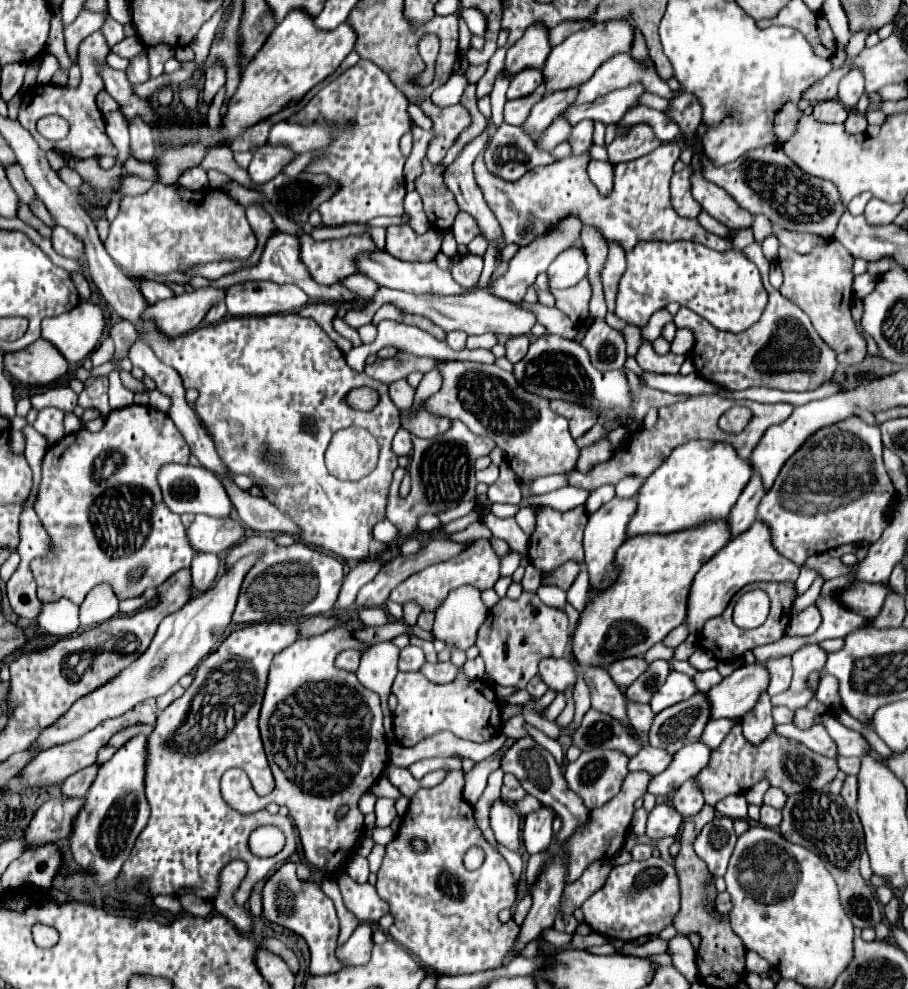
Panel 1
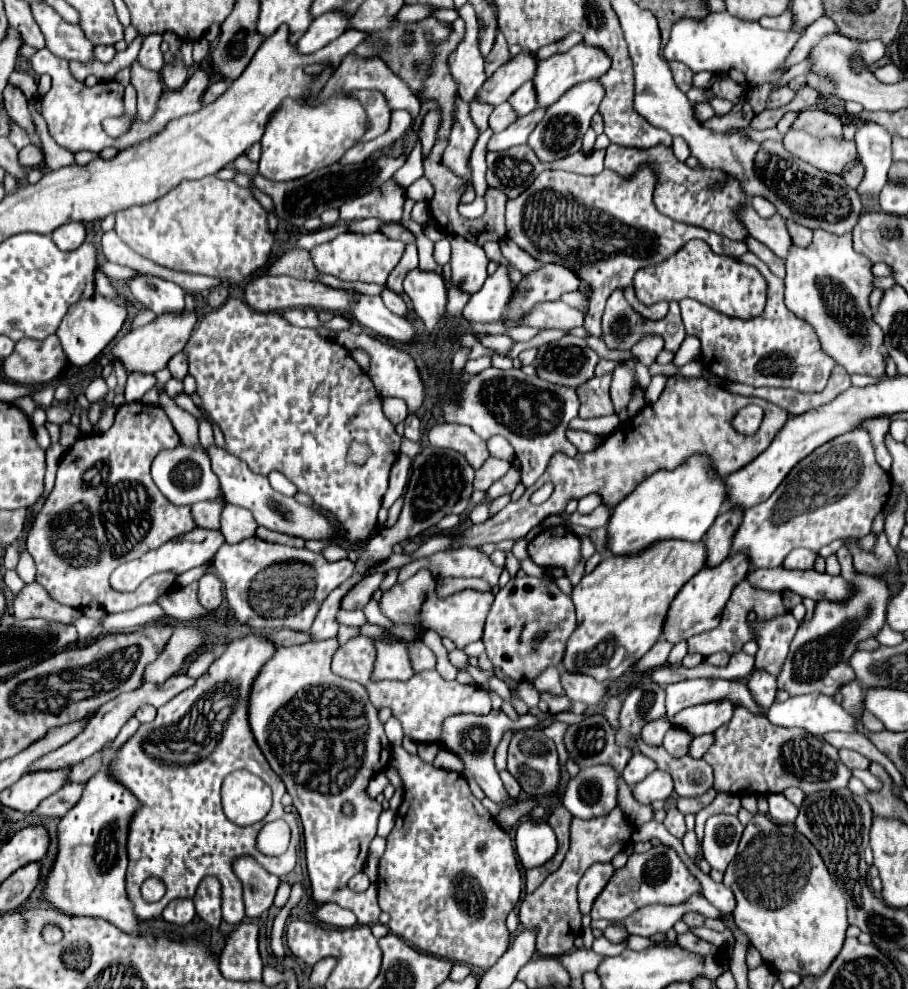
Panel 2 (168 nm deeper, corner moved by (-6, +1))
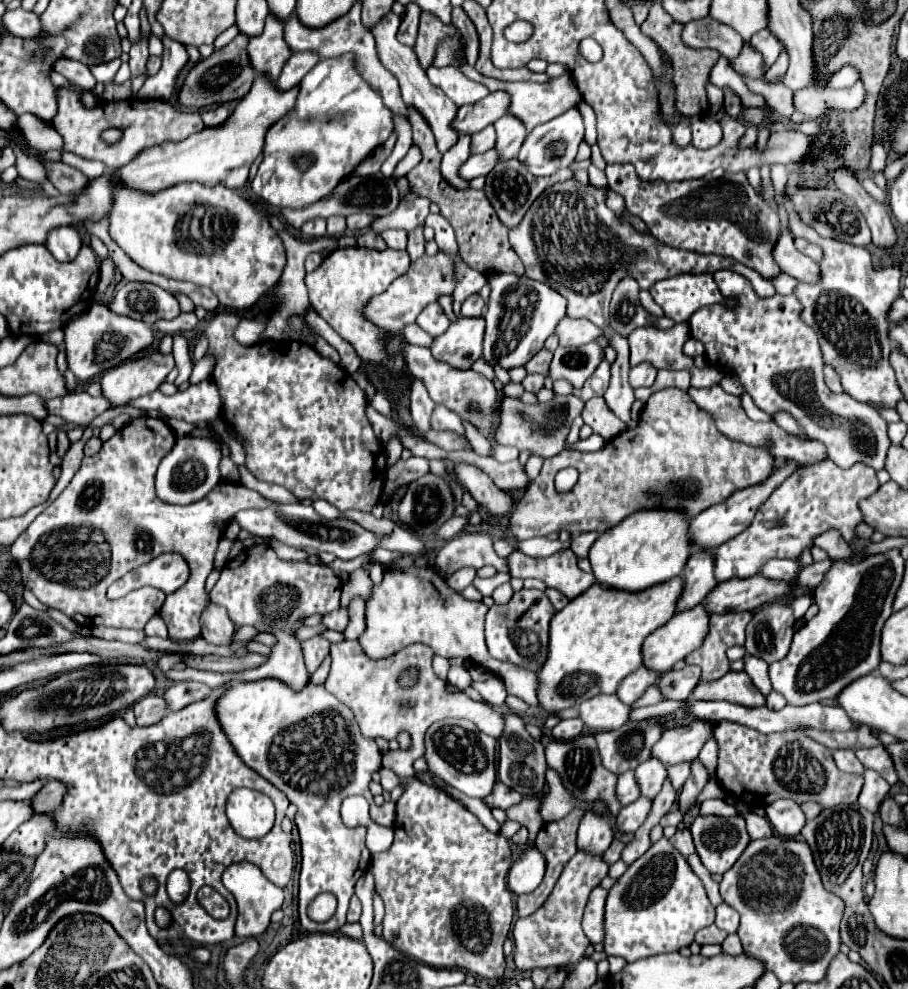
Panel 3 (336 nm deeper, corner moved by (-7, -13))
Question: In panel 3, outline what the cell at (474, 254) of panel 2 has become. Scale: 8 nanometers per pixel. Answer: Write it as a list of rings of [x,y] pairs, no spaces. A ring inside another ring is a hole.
[[[471,294],[461,306],[461,316],[481,316],[483,308],[485,308],[485,300],[479,294]]]

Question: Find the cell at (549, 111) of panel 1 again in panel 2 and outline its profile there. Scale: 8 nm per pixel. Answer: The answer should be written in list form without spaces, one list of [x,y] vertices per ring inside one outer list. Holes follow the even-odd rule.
[[[536,108],[534,112],[530,112],[530,116],[522,116],[514,124],[510,124],[506,130],[502,130],[498,134],[492,134],[486,150],[488,152],[502,152],[506,148],[526,144],[528,134],[534,130],[534,124],[538,124],[538,120],[542,120],[544,112],[546,112],[544,108]]]

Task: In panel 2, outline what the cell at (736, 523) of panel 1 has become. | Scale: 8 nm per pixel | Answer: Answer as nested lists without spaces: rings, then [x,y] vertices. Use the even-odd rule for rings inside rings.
[[[732,508],[726,510],[724,514],[720,512],[720,516],[714,520],[710,530],[706,532],[704,544],[706,544],[706,566],[708,568],[714,568],[722,560],[728,558],[730,536],[734,536],[734,528],[738,528],[742,516],[744,516],[744,512],[738,512]]]

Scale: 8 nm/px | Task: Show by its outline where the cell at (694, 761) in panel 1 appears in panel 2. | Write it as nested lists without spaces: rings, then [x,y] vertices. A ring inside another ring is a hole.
[[[654,770],[638,786],[634,786],[632,796],[640,804],[652,804],[656,800],[666,800],[672,794],[672,790],[674,790],[674,784],[670,780],[670,774],[662,770]]]

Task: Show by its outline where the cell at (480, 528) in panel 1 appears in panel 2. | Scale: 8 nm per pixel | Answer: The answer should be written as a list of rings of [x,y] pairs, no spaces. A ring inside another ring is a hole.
[[[487,503],[476,506],[469,514],[469,519],[473,524],[484,523],[489,518],[489,505]]]

